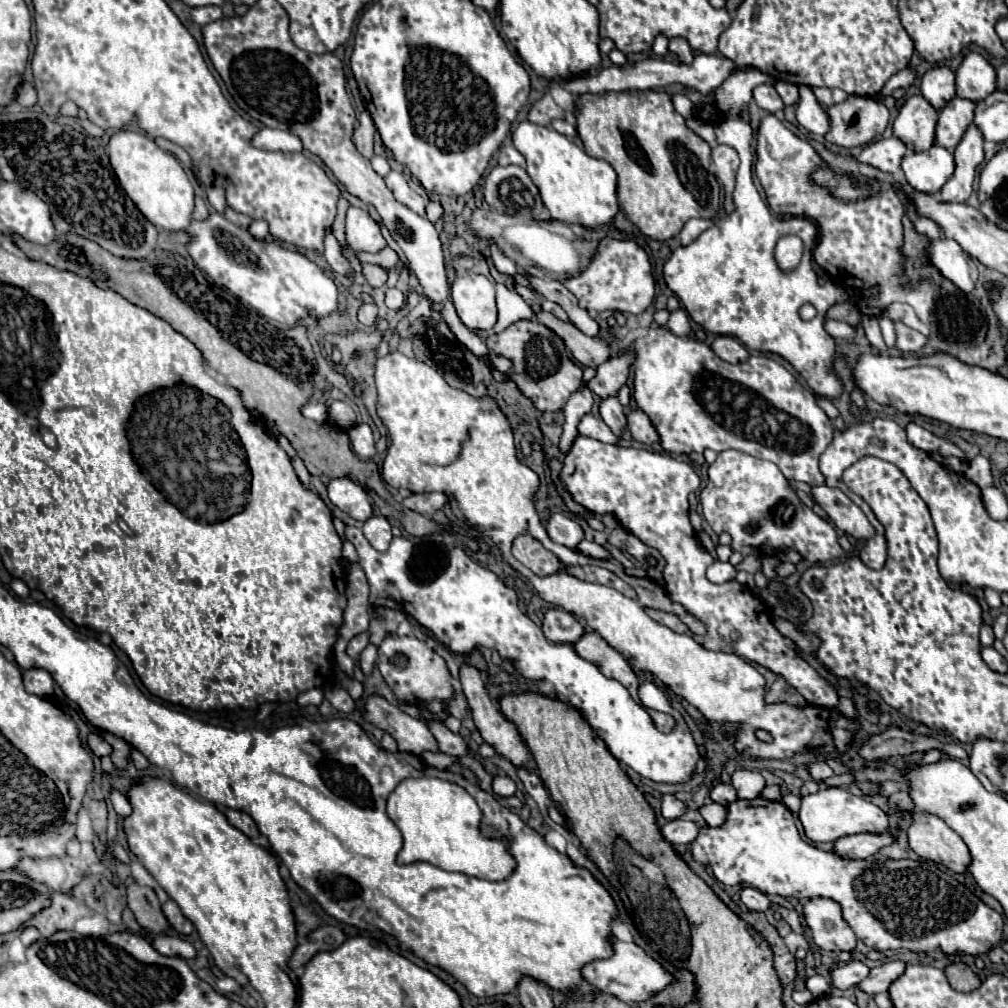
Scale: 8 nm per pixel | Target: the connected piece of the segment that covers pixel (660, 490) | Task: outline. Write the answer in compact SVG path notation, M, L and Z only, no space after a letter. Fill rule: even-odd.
M577 437L571 451L563 459L561 481L573 499L585 505L595 515L613 513L621 527L645 541L647 545L655 545L665 557L667 565L663 571L663 579L667 581L667 593L673 603L685 607L687 613L697 617L705 625L705 635L695 635L691 629L675 615L667 611L647 609L649 617L679 635L693 637L701 647L735 653L743 659L759 663L773 673L787 679L809 705L833 709L839 699L835 689L817 675L813 667L809 667L793 649L787 647L785 637L773 627L767 607L761 599L757 599L749 589L741 587L737 581L729 581L723 585L715 585L707 581L706 571L714 563L714 559L697 541L697 533L689 523L689 493L699 489L699 477L695 469L677 461L671 455L651 453L645 449L607 445L589 437Z

